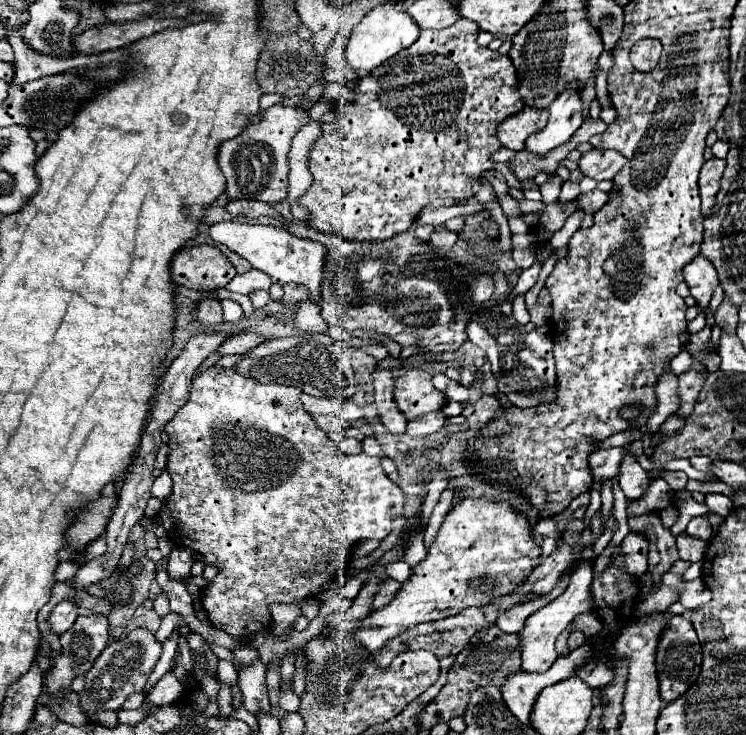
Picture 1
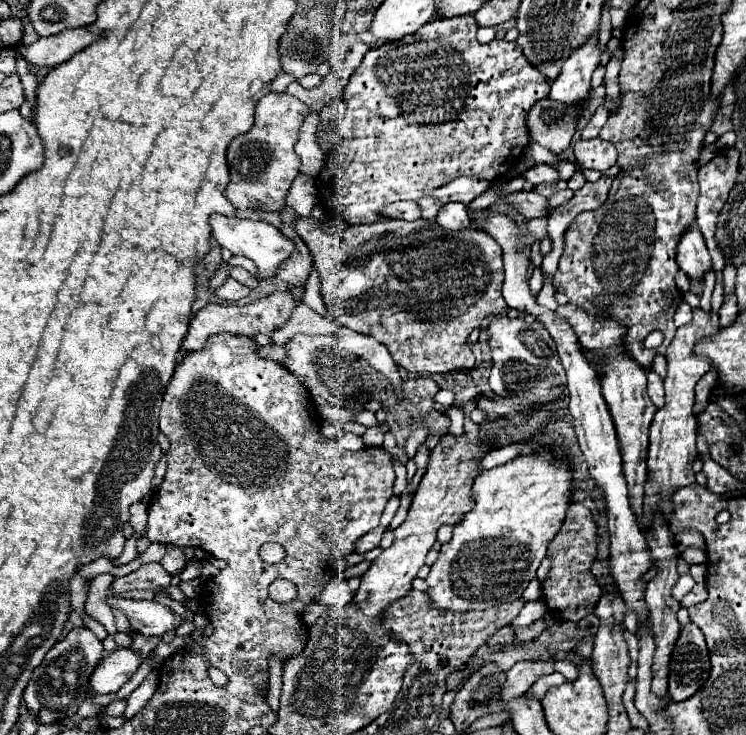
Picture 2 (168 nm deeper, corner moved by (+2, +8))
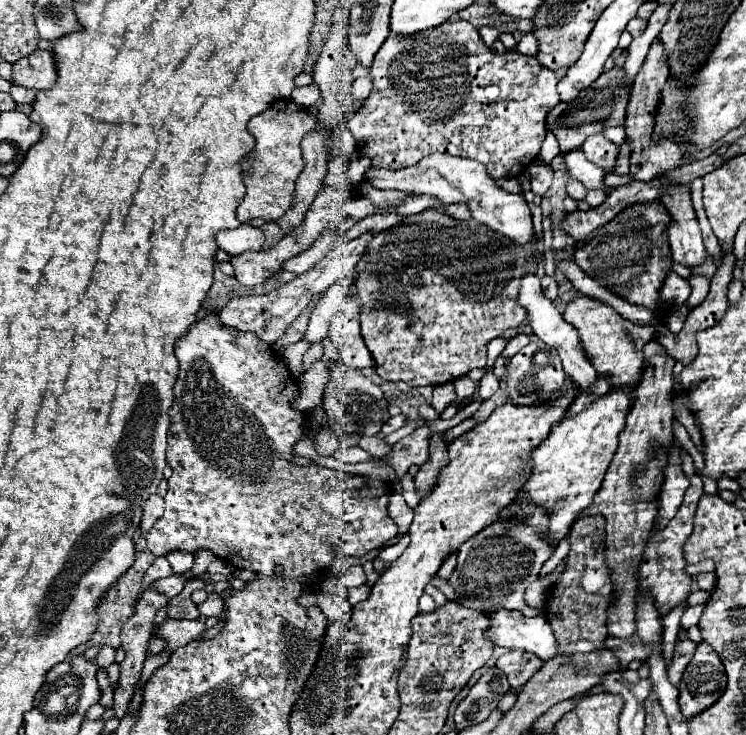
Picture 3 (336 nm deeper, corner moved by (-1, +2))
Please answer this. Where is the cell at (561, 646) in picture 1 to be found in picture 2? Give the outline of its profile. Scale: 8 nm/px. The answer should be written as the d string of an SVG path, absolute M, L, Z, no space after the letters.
M566 660L554 661L554 670L563 674L567 682L575 681L579 675L577 667Z

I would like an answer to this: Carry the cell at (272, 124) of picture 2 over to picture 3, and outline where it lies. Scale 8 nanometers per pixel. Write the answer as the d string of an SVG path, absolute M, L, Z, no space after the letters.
M291 99L275 101L267 111L259 113L249 121L249 133L255 137L255 147L241 161L247 195L237 207L239 221L243 223L249 219L277 221L279 217L283 217L283 213L291 207L295 181L303 169L299 141L305 133L313 131L315 127L317 127L315 117L311 117L303 105L297 105Z

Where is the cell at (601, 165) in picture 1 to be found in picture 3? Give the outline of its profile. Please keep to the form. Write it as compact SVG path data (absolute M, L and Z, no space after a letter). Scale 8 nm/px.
M601 133L599 135L593 135L589 137L589 141L585 141L581 145L581 151L583 155L595 163L597 167L601 167L603 171L611 171L613 165L615 165L615 157L619 153L617 145L613 145L609 139L605 139Z

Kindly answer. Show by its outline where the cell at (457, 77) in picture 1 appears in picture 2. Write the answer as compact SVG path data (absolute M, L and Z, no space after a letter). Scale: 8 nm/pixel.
M456 15L450 19L440 19L440 21L430 21L424 27L420 27L414 35L408 35L402 39L402 43L384 43L380 47L370 49L364 55L364 61L360 63L358 71L354 71L354 75L350 77L348 87L344 89L344 103L348 107L344 121L340 123L340 131L344 135L344 143L342 147L332 153L326 153L326 168L321 172L320 179L328 177L331 183L323 183L319 188L321 198L325 197L329 190L334 189L334 197L332 197L332 214L342 215L350 225L358 225L358 223L374 223L380 219L380 215L376 215L376 211L388 203L394 201L414 201L446 183L450 183L452 179L458 177L474 177L474 179L488 179L494 181L498 177L502 177L504 173L508 173L512 167L516 167L516 163L522 161L524 155L524 147L530 143L528 141L528 131L526 131L526 115L530 111L530 107L542 99L548 97L550 93L550 81L546 79L546 75L542 75L534 65L530 65L530 61L522 55L522 49L518 47L518 43L508 43L504 39L494 39L488 45L478 43L476 39L476 31L478 31L478 23L472 15Z

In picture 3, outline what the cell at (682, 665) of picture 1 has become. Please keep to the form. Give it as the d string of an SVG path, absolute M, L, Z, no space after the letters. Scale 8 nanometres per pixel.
M701 641L679 683L679 707L685 717L701 713L725 691L727 675L713 647Z

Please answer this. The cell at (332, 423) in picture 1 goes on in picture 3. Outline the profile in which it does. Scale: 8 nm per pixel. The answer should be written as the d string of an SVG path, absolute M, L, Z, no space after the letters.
M363 435L359 439L359 447L363 447L367 453L371 453L375 459L383 459L389 451L391 451L391 445L385 445L381 437L369 437L369 435Z

